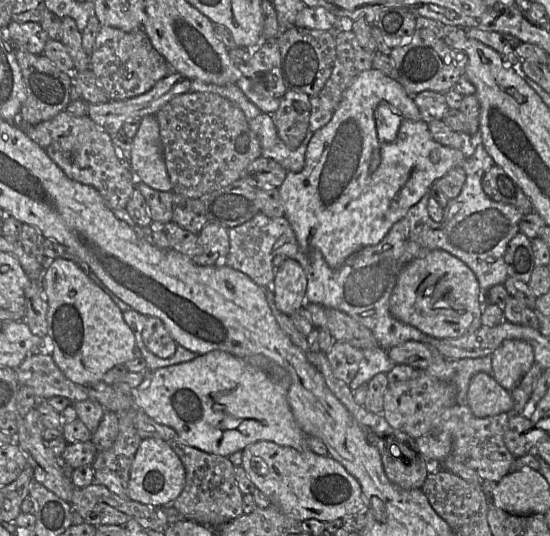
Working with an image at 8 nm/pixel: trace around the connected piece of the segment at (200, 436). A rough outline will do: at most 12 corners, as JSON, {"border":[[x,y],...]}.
{"border":[[211,351],[151,372],[134,407],[227,457],[265,440],[328,456],[272,379]]}

